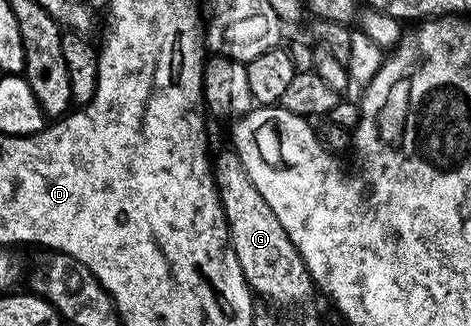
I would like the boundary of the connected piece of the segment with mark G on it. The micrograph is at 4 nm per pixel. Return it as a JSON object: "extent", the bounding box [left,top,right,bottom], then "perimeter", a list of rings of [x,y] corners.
{"extent":[212,148,316,310],"perimeter":[[[226,148],[219,158],[217,155],[213,159],[212,169],[214,185],[218,188],[226,227],[230,233],[230,247],[236,252],[236,260],[240,260],[242,275],[251,291],[261,301],[263,298],[282,310],[298,310],[308,305],[316,295],[308,268],[300,252],[296,252],[296,244],[288,240],[288,232],[284,232],[280,220],[276,220],[276,212],[264,204],[264,196],[260,196],[252,180],[248,180],[248,172],[244,172],[244,164],[240,164],[238,155],[233,149]]]}

